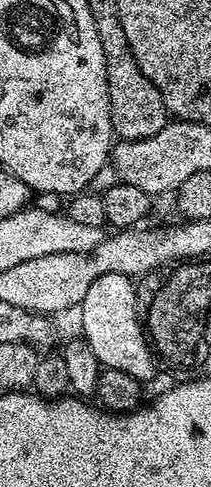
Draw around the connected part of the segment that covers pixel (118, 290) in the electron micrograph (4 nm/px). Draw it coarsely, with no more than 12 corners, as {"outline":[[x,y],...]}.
{"outline":[[104,274],[81,305],[102,368],[140,382],[156,356],[133,279]]}

